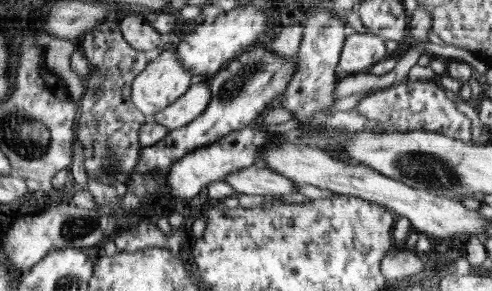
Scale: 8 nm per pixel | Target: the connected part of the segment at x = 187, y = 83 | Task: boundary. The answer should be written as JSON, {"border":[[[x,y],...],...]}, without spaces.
{"border":[[[162,50],[158,59],[149,62],[132,85],[133,105],[146,116],[147,122],[191,89],[191,74],[177,61],[176,50]]]}

